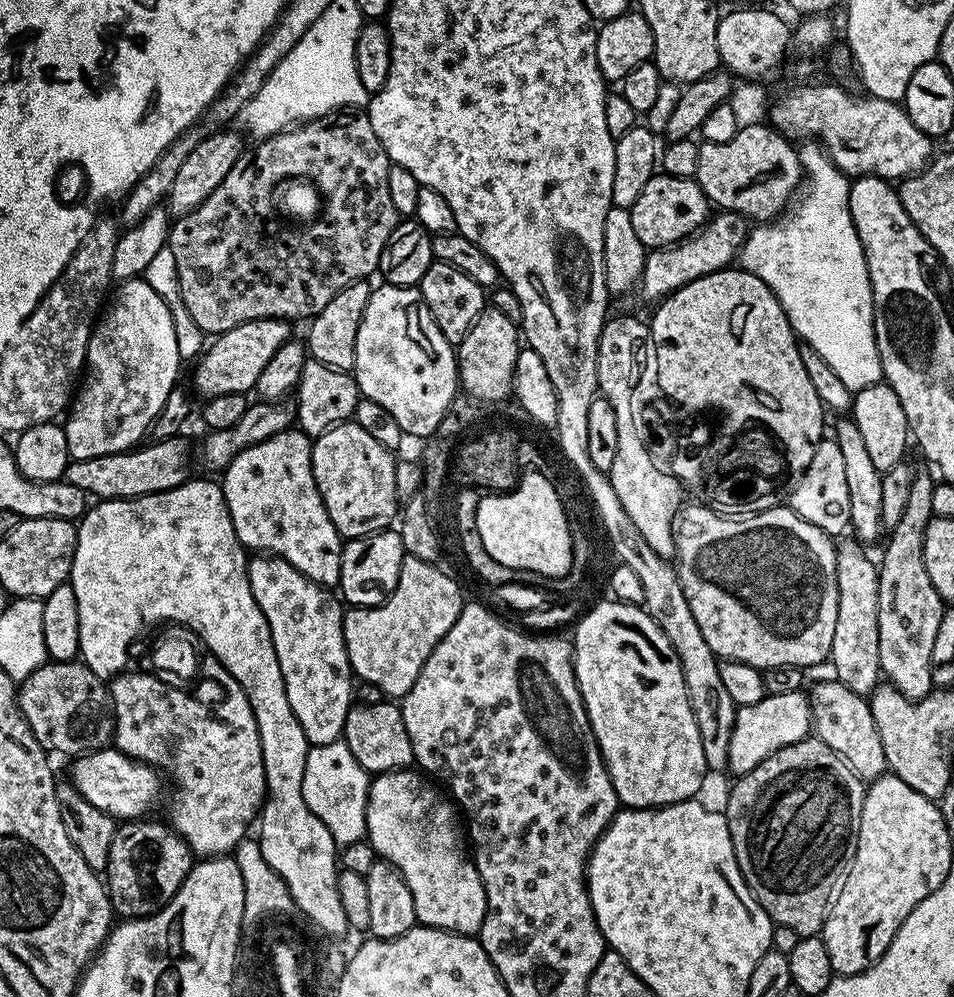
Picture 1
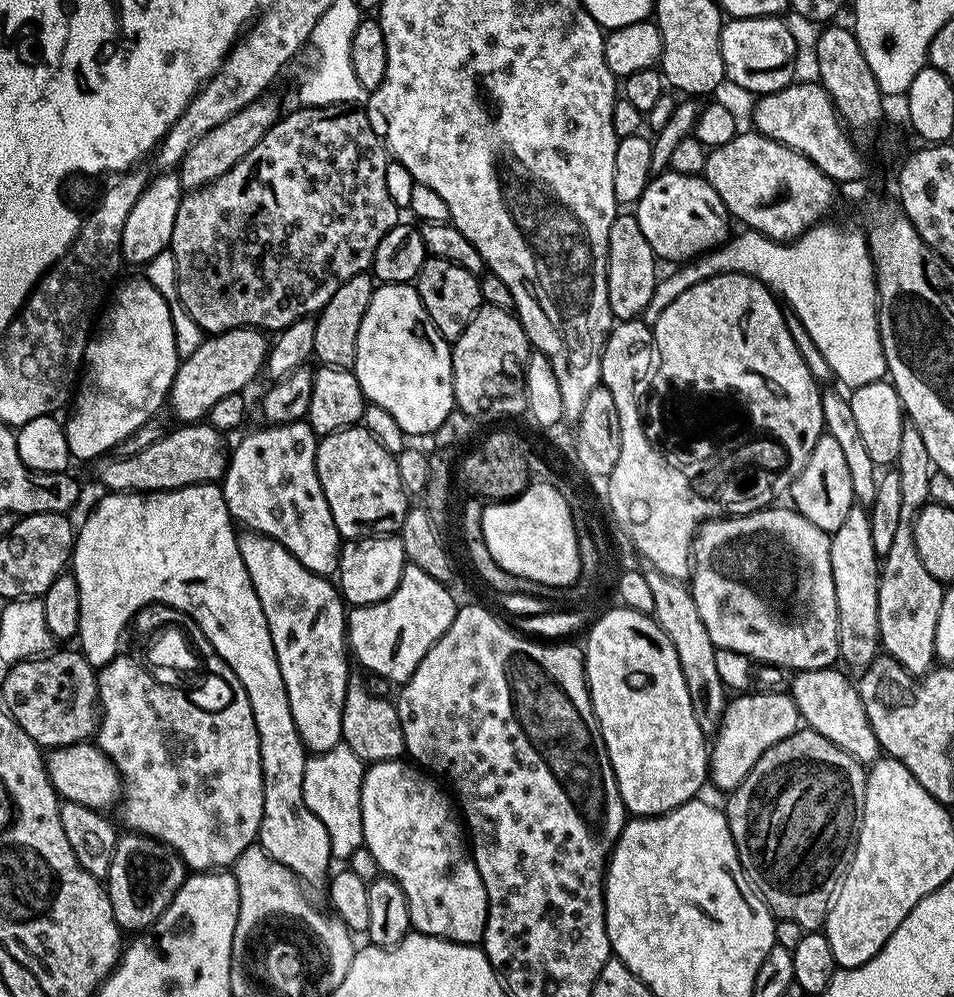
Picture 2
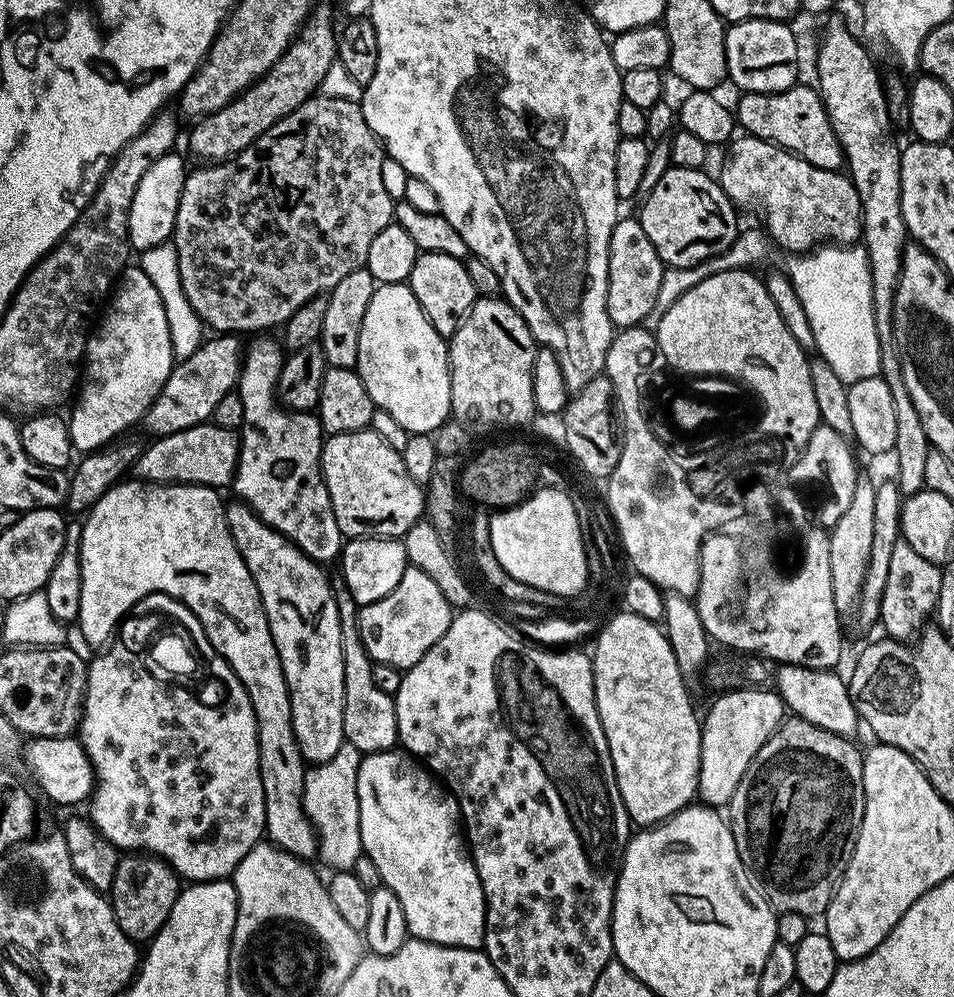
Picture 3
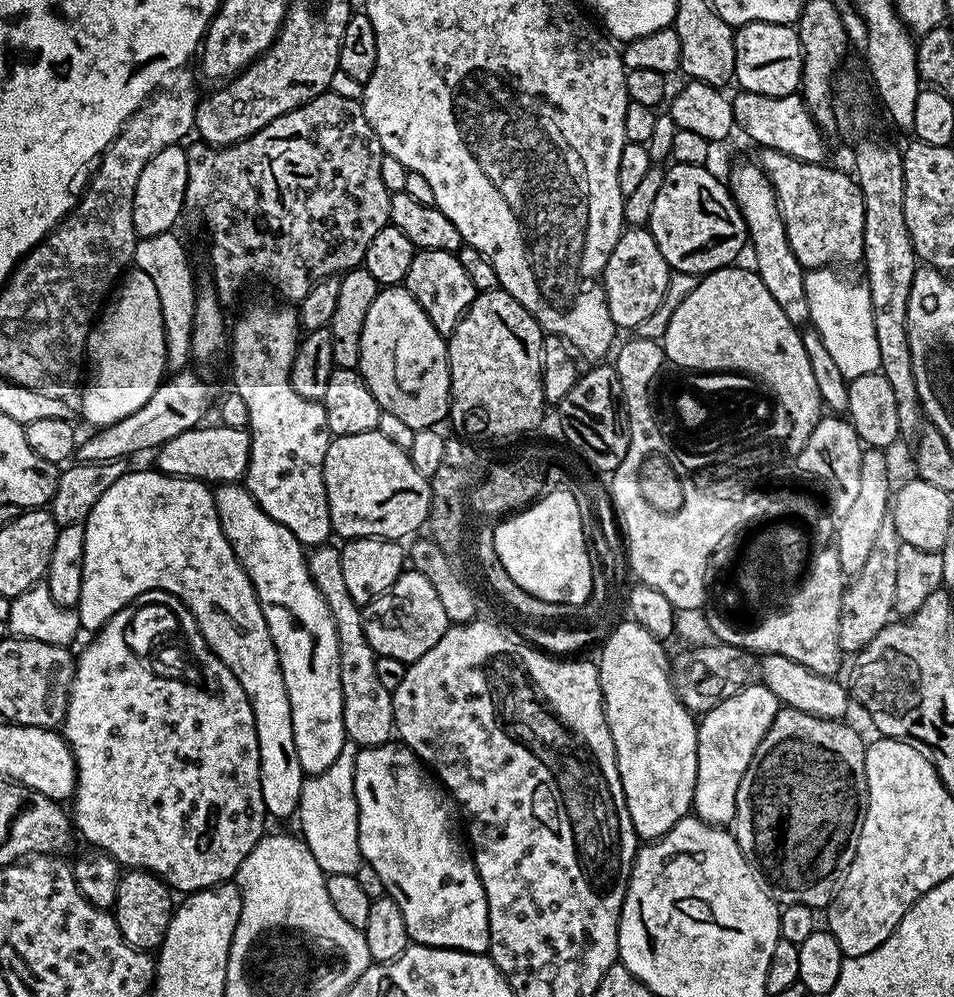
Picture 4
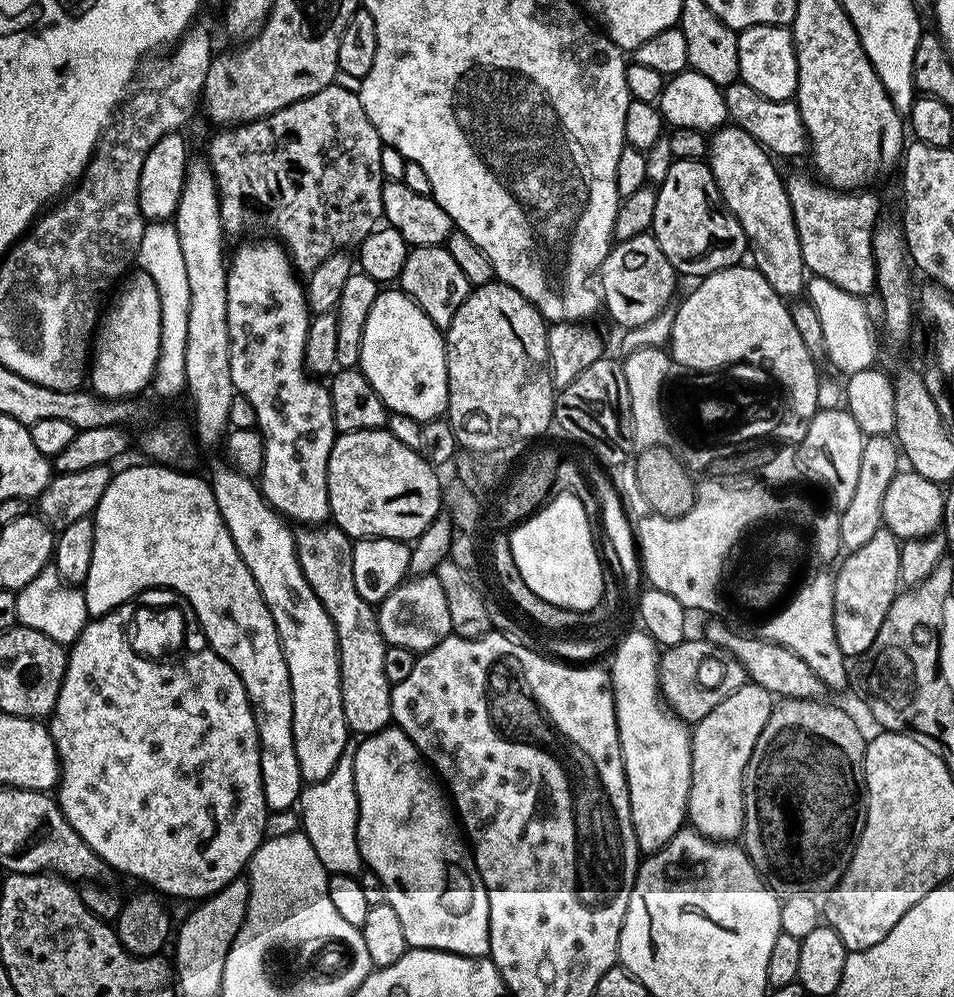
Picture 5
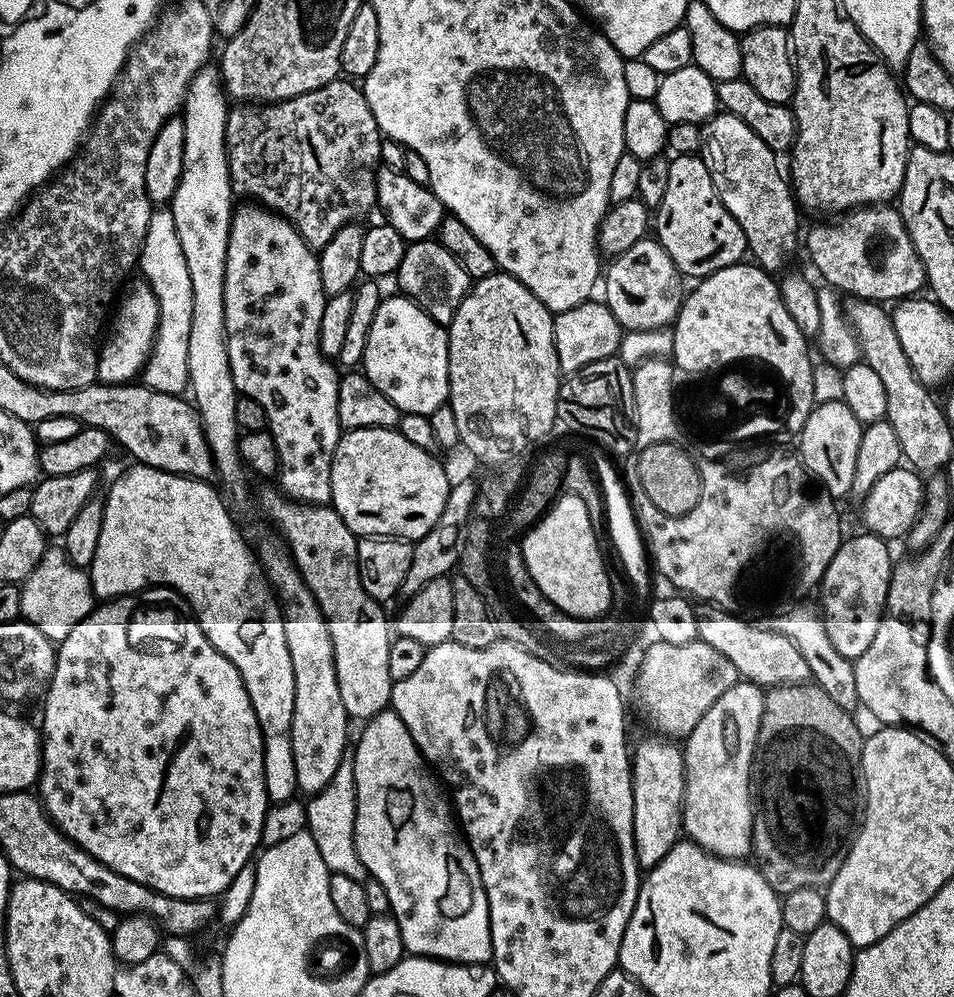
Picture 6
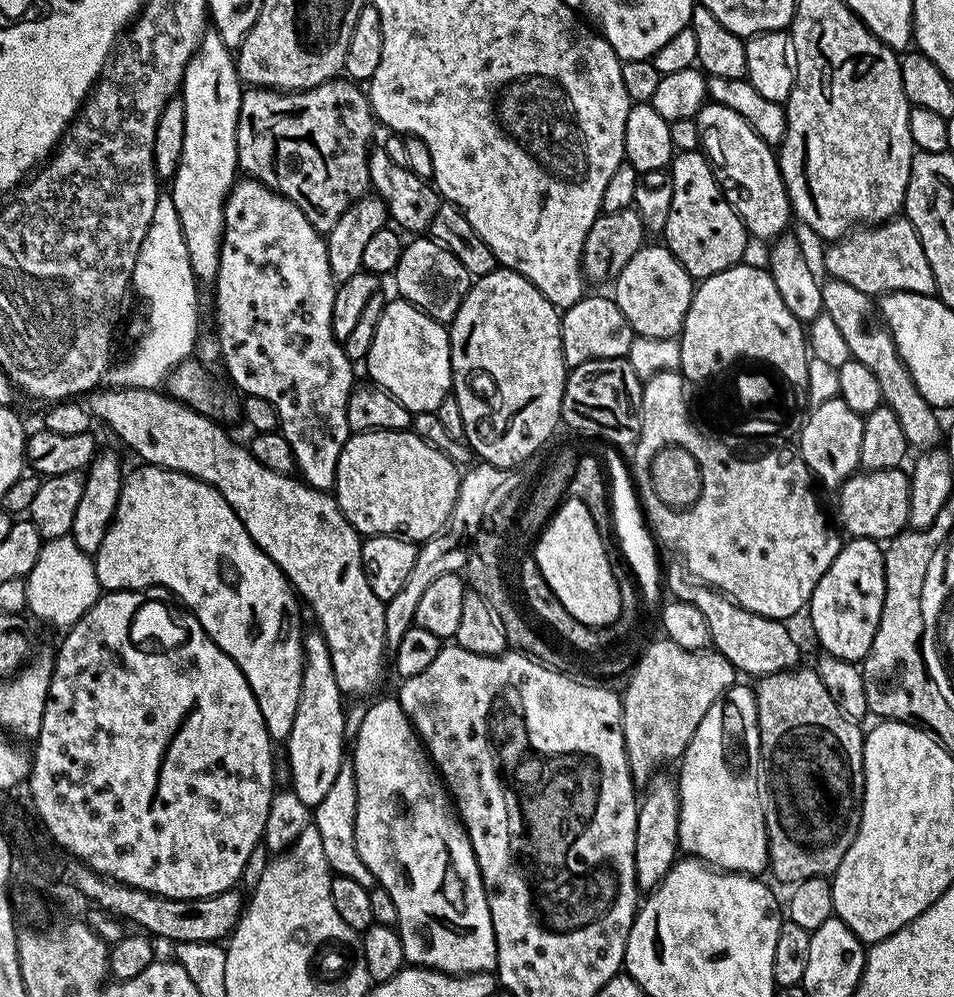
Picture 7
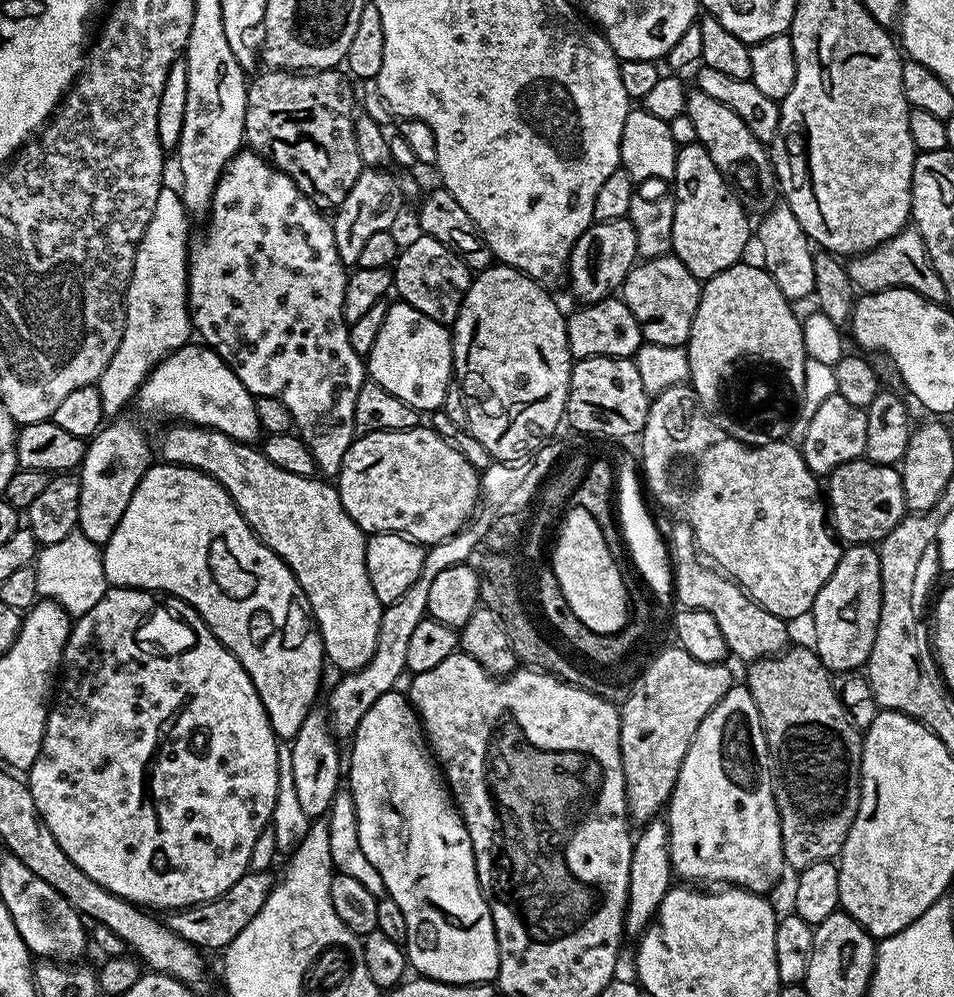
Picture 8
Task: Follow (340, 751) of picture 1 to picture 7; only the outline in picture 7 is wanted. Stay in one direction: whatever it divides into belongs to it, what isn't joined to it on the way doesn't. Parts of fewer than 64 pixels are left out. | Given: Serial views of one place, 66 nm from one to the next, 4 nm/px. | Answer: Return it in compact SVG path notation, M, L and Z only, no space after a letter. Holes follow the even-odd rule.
M344 759L338 770L338 778L334 778L334 786L330 786L326 798L314 809L314 827L318 830L318 838L322 838L322 854L326 854L329 869L335 875L354 878L358 886L366 889L377 887L371 870L362 862L356 845L356 811L358 810L358 786L356 785L356 768L351 759Z

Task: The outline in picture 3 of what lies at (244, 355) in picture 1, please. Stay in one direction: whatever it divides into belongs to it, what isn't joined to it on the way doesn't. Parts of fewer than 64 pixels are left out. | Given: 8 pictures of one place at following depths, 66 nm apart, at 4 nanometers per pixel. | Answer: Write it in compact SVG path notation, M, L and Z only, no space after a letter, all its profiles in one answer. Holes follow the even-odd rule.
M216 334L211 338L205 339L190 358L179 361L173 367L169 377L166 378L165 385L162 386L161 392L154 398L147 412L142 419L142 427L149 432L149 437L159 438L178 434L178 430L190 430L190 426L198 426L205 422L211 421L214 414L214 406L218 406L221 398L226 398L228 392L237 387L240 379L240 365L242 363L242 340L236 334Z

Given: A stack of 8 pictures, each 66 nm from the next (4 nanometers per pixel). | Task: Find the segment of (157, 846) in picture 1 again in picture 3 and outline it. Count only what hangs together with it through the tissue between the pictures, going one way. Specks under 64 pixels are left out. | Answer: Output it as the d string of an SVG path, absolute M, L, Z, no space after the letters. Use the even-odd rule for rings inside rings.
M151 853L123 855L108 893L119 929L135 944L149 943L169 917L179 896L179 889L179 877L160 857Z

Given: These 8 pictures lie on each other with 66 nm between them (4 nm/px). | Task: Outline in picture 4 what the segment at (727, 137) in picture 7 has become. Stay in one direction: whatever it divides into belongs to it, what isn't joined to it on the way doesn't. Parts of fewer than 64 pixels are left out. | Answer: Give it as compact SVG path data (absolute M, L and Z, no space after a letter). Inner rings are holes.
M759 163L736 164L732 173L726 176L726 183L748 227L750 252L752 248L752 256L756 259L754 271L762 278L762 286L770 290L774 302L782 306L782 314L786 314L786 318L790 318L792 324L807 325L810 321L810 306L806 302L806 269L800 265L798 258L794 258L794 250L790 250L786 226L782 222L780 208L776 205L776 195L766 174L761 170Z

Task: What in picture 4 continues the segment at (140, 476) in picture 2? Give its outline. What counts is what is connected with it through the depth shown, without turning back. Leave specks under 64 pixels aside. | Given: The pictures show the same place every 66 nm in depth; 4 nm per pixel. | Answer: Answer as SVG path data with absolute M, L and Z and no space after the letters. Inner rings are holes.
M213 422L209 428L197 426L170 438L160 448L155 449L155 467L167 476L181 476L187 480L202 480L212 486L234 484L243 481L250 466L251 432L247 428L235 428Z

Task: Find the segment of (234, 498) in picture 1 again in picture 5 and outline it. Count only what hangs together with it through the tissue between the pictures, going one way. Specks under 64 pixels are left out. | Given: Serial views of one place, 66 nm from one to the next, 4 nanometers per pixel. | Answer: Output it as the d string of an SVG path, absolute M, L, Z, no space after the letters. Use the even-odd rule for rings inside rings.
M279 242L272 244L248 244L245 248L237 250L236 254L231 255L228 264L228 281L226 282L226 318L228 319L228 329L230 330L230 378L234 382L237 393L246 398L250 398L250 406L254 406L256 411L256 428L261 438L264 440L264 465L258 477L260 490L264 494L264 499L280 513L281 516L289 521L295 522L300 526L320 526L329 519L328 510L328 463L330 462L330 450L334 446L338 435L334 414L332 413L332 399L319 379L313 378L308 369L304 366L304 355L306 354L306 334L312 321L308 306L308 294L297 269L292 263L288 249Z

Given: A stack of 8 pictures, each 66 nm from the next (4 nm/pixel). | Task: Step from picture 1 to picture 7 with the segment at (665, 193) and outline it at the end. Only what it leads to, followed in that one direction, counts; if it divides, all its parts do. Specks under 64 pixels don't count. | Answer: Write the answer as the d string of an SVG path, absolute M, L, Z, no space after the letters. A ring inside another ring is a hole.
M699 150L676 152L670 165L671 172L670 218L666 218L662 240L674 258L678 258L678 262L682 262L684 269L694 278L713 276L741 263L750 237L730 202L726 202L704 153Z

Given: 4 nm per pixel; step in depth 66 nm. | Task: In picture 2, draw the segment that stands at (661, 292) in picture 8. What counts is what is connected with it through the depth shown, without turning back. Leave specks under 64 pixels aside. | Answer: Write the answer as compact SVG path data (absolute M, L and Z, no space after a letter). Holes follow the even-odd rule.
M618 214L610 226L608 239L608 269L606 270L606 286L608 287L608 301L613 317L617 321L634 320L643 317L650 298L654 298L658 271L658 258L646 242L642 229L638 227L635 215Z

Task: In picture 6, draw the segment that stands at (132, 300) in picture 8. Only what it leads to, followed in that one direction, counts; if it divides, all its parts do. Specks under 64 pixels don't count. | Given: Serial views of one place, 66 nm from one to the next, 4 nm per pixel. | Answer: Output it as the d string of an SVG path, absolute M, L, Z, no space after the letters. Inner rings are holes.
M167 207L155 209L146 230L144 245L140 251L138 268L143 279L152 287L154 298L160 307L156 338L152 352L144 364L142 382L147 388L162 390L162 394L181 395L188 388L188 363L186 354L190 343L190 273L186 271L186 257L182 255L182 242L178 242L178 230L174 230L174 214Z

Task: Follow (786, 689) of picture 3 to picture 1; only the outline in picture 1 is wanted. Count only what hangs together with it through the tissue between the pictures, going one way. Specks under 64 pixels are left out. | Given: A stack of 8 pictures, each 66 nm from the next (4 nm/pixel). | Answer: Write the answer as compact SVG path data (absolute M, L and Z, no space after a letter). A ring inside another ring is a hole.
M829 678L813 686L810 703L812 728L818 739L842 757L861 780L871 782L885 775L888 766L886 750L882 750L882 738L878 738L878 726L874 726L872 706L865 697L848 689L842 681Z

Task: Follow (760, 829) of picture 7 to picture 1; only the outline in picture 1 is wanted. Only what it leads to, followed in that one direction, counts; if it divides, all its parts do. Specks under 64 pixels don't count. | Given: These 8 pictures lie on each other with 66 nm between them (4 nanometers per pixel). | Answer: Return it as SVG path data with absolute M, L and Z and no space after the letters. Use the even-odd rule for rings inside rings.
M803 691L774 694L762 697L754 706L737 707L734 734L730 734L728 768L736 771L737 777L746 775L770 754L805 739L812 728L812 705Z

